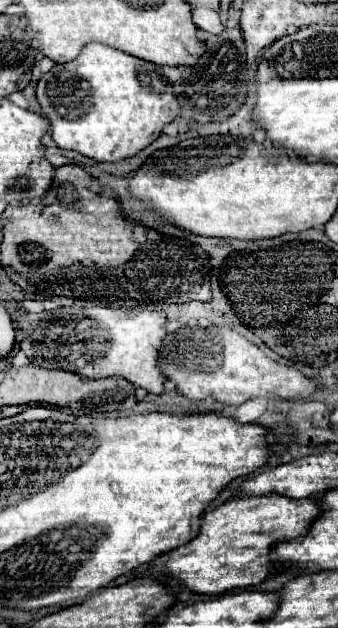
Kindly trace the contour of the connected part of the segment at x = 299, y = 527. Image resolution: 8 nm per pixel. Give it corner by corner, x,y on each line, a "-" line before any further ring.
278,494
234,498
202,516
200,534
190,544
184,544
166,554
166,564
164,564
166,572
176,576
186,588
190,588
194,592
202,592
202,594
224,594
224,592
238,590
238,588
258,586
276,568
274,560
270,560
270,548
274,544
294,540
298,536
306,536
306,532
310,530
310,524
318,516
320,516
320,508
314,498
294,500
294,498
286,498
286,496
278,496

